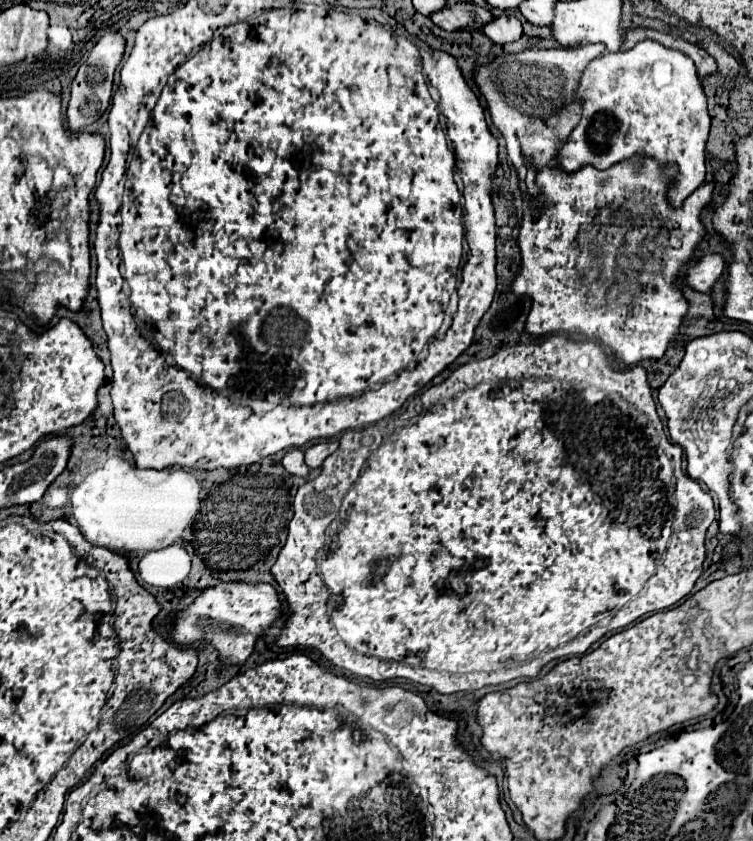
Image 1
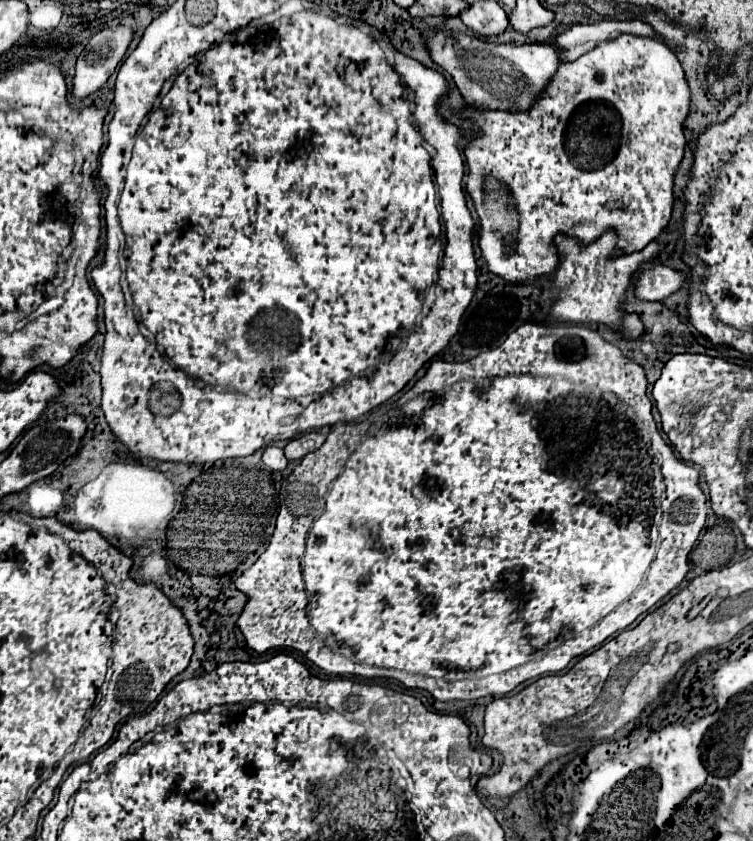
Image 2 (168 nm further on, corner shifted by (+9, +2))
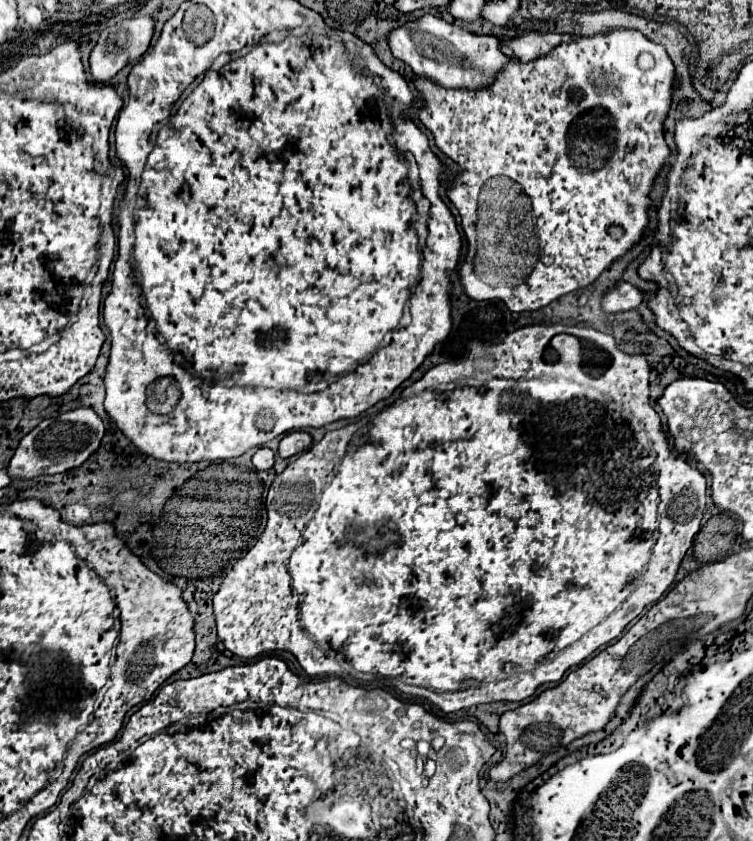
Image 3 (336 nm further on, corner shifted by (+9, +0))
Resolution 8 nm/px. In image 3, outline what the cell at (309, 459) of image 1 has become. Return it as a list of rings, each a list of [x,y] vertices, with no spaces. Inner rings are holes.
[[[290,432],[280,440],[278,454],[282,458],[292,458],[300,452],[304,452],[312,444],[312,436],[308,432]]]

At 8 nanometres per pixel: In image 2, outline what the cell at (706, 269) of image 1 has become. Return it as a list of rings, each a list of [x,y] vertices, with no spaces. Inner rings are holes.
[[[652,266],[644,270],[636,282],[636,296],[642,300],[664,300],[678,292],[686,282],[686,274],[670,266]]]

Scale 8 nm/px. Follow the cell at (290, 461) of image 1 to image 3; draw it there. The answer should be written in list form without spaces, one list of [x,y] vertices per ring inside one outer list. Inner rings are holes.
[[[266,446],[258,448],[256,454],[252,456],[252,464],[254,464],[256,470],[270,470],[272,464],[274,464],[274,452]]]

